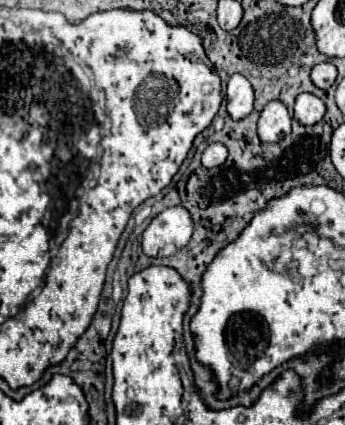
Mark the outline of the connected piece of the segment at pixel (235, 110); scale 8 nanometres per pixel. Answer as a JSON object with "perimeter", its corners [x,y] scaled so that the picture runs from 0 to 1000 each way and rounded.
{"perimeter":[[[675,174],[658,193],[658,259],[675,282],[699,282],[733,259],[733,207],[699,174]]]}

